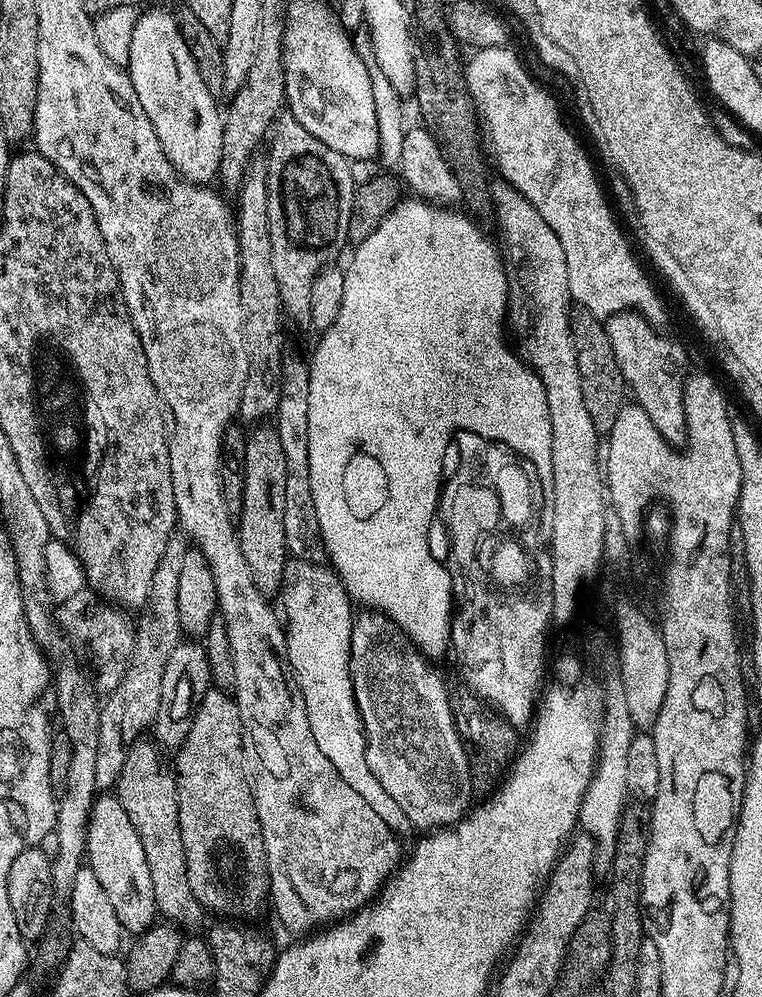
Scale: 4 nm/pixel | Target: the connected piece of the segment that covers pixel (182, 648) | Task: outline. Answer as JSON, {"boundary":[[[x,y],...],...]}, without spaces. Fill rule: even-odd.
{"boundary":[[[192,638],[181,639],[180,643],[174,646],[174,650],[170,650],[170,659],[166,661],[162,673],[162,698],[158,698],[158,714],[150,729],[155,743],[161,749],[178,750],[184,745],[186,734],[190,734],[196,707],[211,687],[213,683],[210,662],[206,658],[203,643]]]}

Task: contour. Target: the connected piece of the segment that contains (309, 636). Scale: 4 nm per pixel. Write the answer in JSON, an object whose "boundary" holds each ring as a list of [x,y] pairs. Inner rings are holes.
{"boundary":[[[297,558],[289,559],[284,566],[284,583],[282,585],[284,596],[284,612],[282,608],[282,616],[286,621],[286,635],[288,637],[288,661],[292,667],[292,672],[296,676],[298,686],[302,690],[302,698],[306,702],[306,714],[310,718],[310,730],[314,730],[314,742],[318,742],[318,746],[322,746],[322,754],[326,754],[326,758],[330,758],[330,762],[334,766],[334,770],[338,770],[338,774],[342,774],[342,778],[354,790],[358,790],[358,794],[362,794],[362,798],[366,798],[366,803],[378,813],[378,818],[382,818],[382,822],[386,822],[386,826],[390,826],[393,832],[403,834],[409,831],[410,825],[406,814],[402,814],[402,806],[398,806],[398,802],[394,802],[394,798],[390,798],[390,794],[386,794],[386,790],[382,790],[382,782],[378,782],[378,778],[374,778],[374,774],[370,770],[370,766],[366,762],[366,738],[364,737],[364,727],[360,721],[360,711],[356,705],[354,698],[354,690],[352,689],[352,675],[350,674],[350,650],[352,649],[352,622],[354,619],[353,601],[350,599],[348,591],[340,583],[339,576],[331,567],[325,566],[320,562],[310,560],[299,560]]]}

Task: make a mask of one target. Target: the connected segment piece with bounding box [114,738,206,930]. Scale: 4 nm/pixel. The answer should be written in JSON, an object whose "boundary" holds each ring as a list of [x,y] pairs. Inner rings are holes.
{"boundary":[[[141,738],[132,745],[126,754],[126,762],[122,762],[122,774],[118,774],[114,785],[114,795],[122,802],[122,810],[130,817],[134,830],[138,830],[138,838],[142,838],[142,851],[146,853],[146,866],[150,866],[150,882],[154,886],[154,902],[156,911],[165,921],[171,922],[181,929],[196,928],[206,917],[206,909],[194,898],[194,890],[190,890],[190,878],[186,878],[186,850],[182,846],[182,830],[178,822],[178,794],[176,793],[176,777],[164,765],[161,749],[151,739]]]}

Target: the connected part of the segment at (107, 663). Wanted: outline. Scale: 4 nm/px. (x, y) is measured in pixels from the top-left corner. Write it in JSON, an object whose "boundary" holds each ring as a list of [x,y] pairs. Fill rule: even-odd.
{"boundary":[[[87,586],[78,590],[78,594],[62,601],[54,612],[54,620],[65,637],[73,642],[81,640],[88,647],[88,652],[92,655],[92,664],[96,667],[94,688],[100,694],[112,692],[118,686],[118,682],[122,682],[122,674],[126,674],[126,666],[134,654],[136,629],[133,621],[128,621],[123,614],[125,615],[115,603],[97,596]]]}

